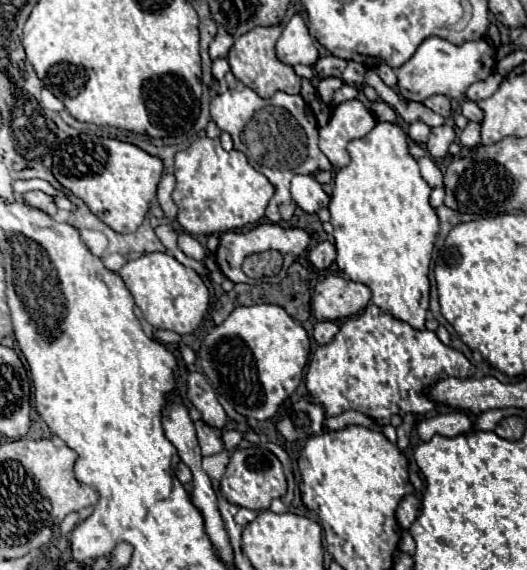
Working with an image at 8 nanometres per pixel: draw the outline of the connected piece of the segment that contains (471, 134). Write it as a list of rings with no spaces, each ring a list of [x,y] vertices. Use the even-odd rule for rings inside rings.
[[[468,122],[468,126],[460,132],[460,144],[468,148],[480,144],[480,124],[478,122]]]

